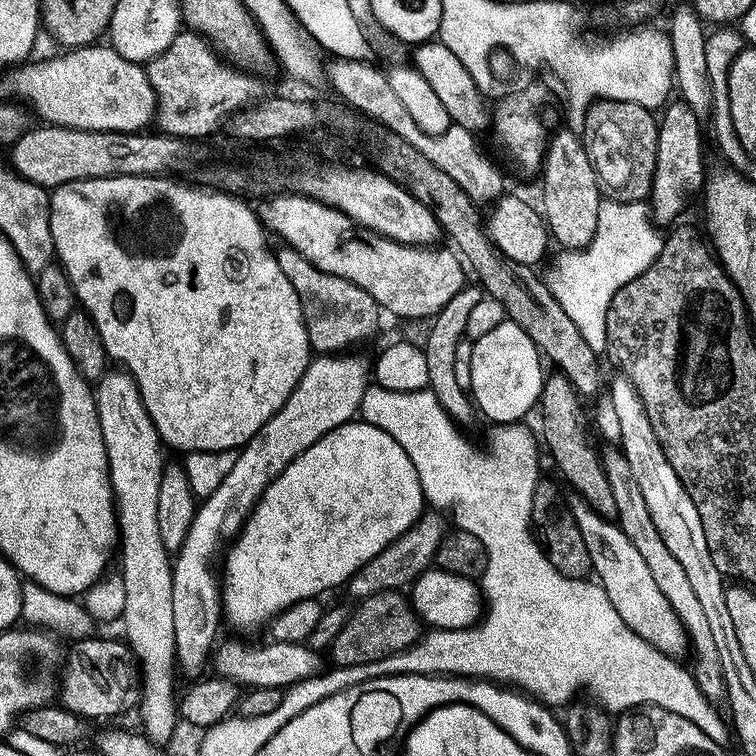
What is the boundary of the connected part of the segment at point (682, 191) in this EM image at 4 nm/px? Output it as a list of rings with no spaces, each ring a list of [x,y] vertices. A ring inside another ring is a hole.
[[[681,100],[667,105],[659,121],[658,166],[655,168],[655,182],[650,197],[650,215],[657,225],[672,226],[684,212],[688,194],[703,189],[704,176],[704,128],[705,125]]]

